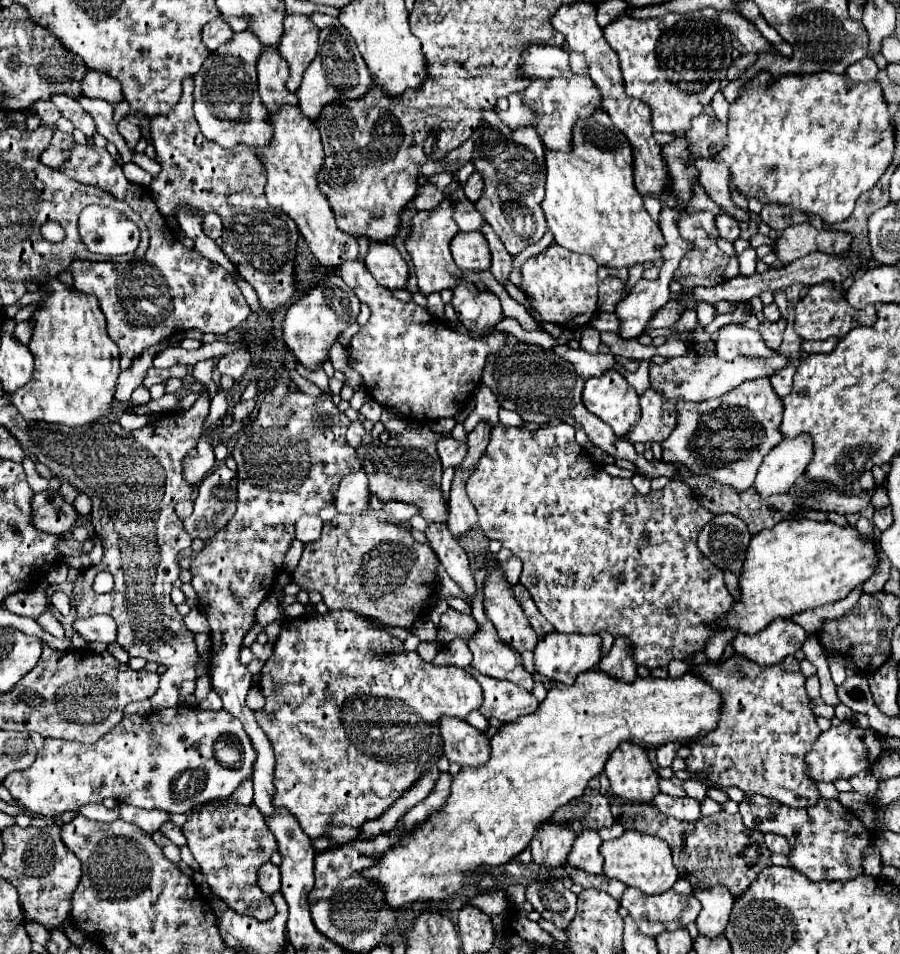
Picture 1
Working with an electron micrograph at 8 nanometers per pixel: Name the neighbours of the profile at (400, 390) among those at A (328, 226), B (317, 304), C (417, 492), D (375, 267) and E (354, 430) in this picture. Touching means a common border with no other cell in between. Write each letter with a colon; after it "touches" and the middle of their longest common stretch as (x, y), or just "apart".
A: touches (346, 262)
B: touches (349, 286)
C: touches (419, 421)
D: touches (375, 278)
E: apart

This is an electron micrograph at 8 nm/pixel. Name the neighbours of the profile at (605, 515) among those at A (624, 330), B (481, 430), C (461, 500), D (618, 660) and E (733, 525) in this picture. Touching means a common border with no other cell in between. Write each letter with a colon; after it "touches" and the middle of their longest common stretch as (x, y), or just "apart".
A: apart
B: touches (485, 448)
C: touches (470, 498)
D: touches (631, 644)
E: touches (702, 552)

